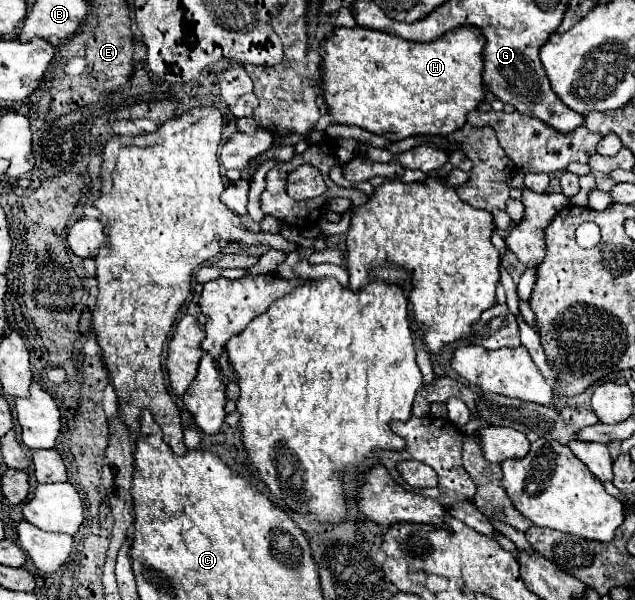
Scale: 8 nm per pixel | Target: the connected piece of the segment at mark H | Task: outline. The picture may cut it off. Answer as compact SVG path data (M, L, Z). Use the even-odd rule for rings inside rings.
M362 26L336 28L328 40L322 42L322 98L328 114L336 124L358 126L366 132L386 136L392 142L410 136L448 136L464 126L464 116L482 102L482 48L484 36L476 28L448 30L432 42L408 42L380 30Z

